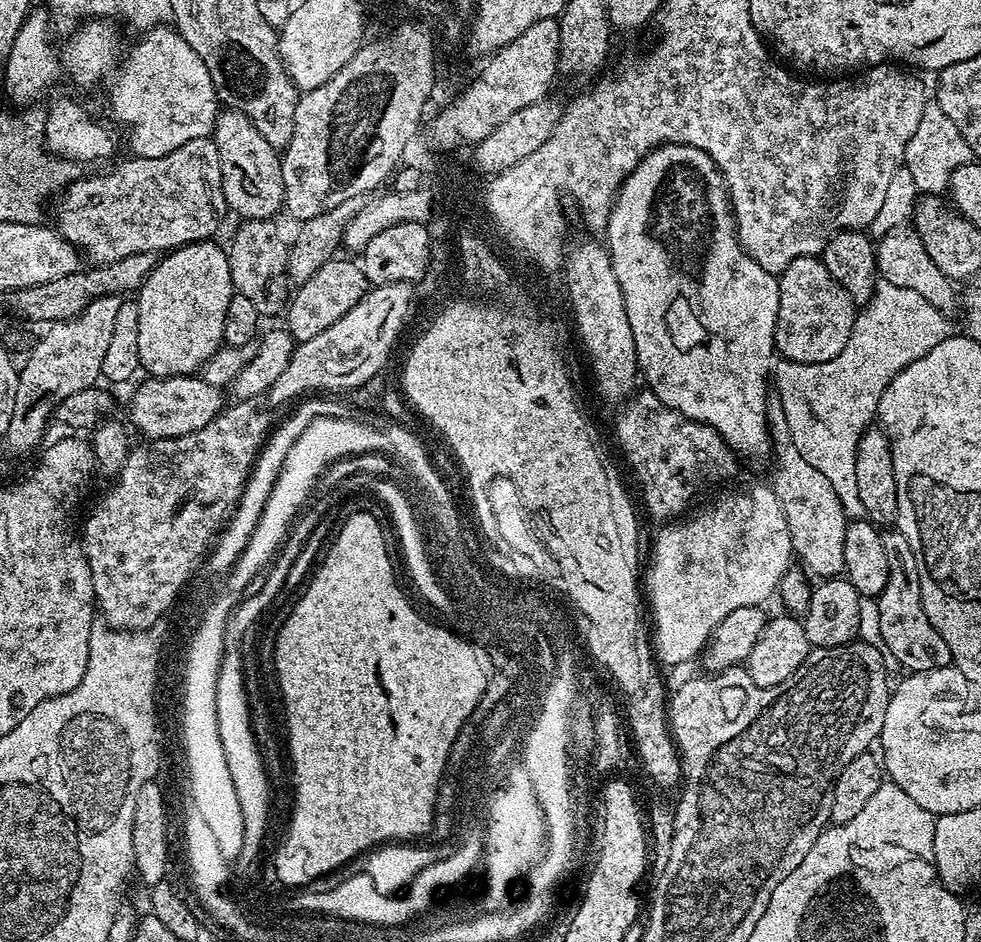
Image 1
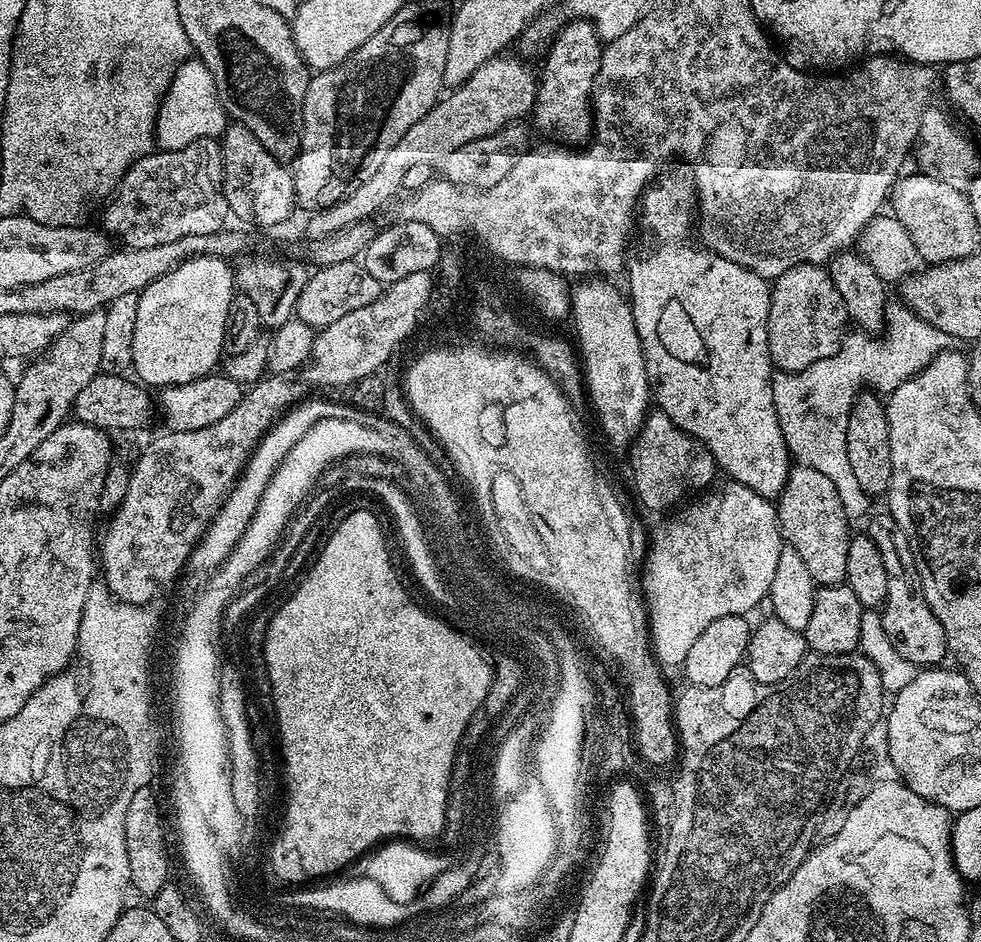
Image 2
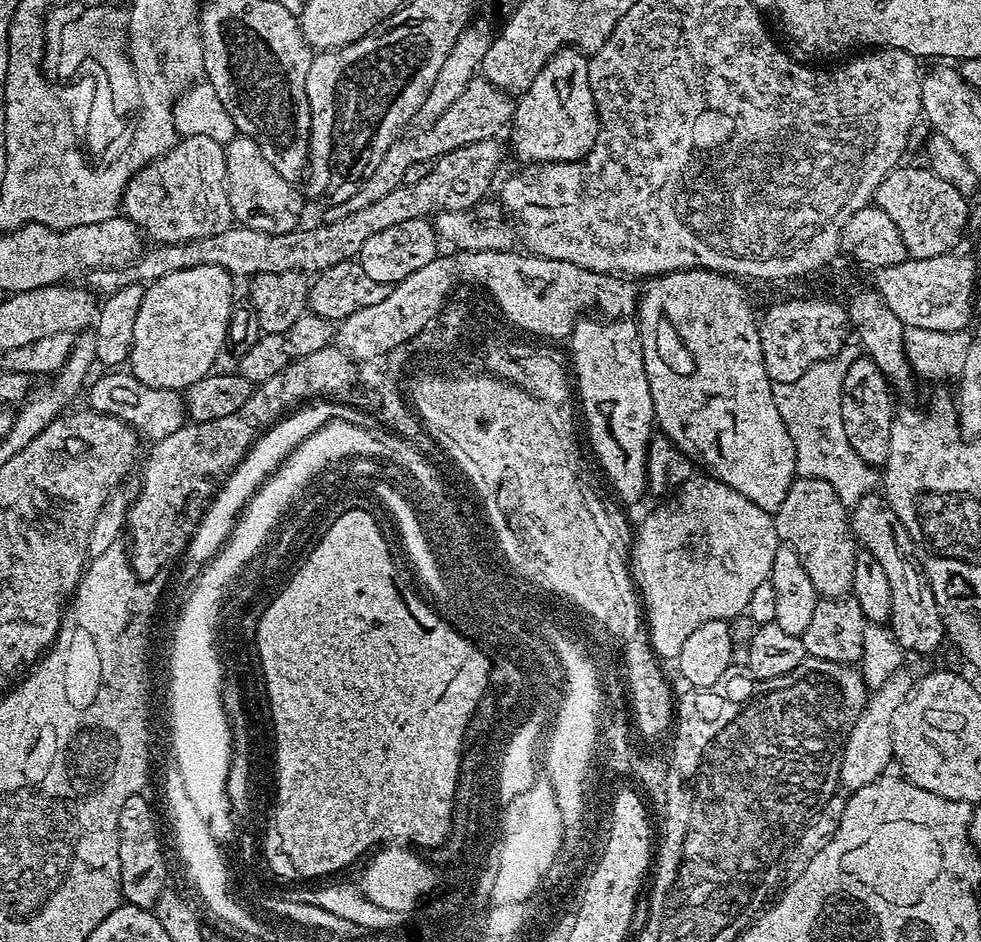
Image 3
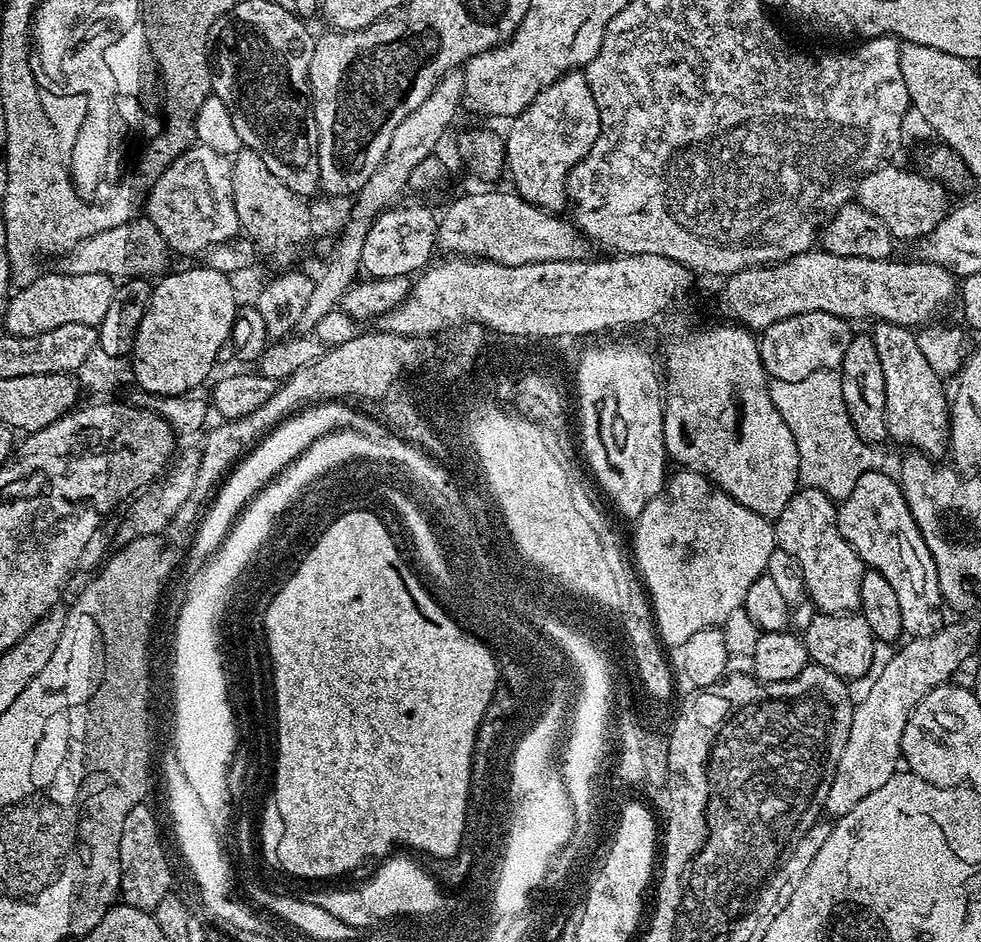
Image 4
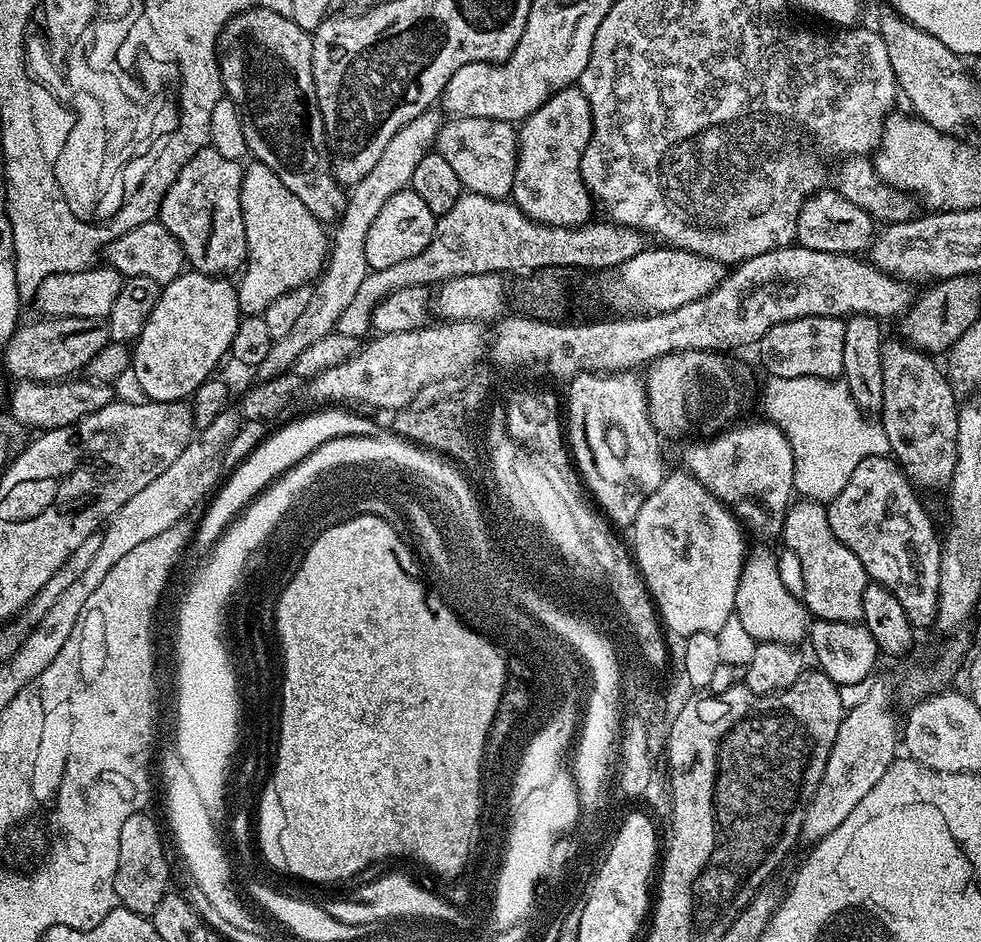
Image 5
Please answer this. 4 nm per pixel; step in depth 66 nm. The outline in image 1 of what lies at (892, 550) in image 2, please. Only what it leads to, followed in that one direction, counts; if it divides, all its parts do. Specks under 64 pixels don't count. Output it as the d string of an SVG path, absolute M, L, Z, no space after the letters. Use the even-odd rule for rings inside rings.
M888 530L883 533L886 546L886 558L890 562L890 574L886 578L886 586L880 596L875 597L879 611L879 629L882 630L883 651L908 668L909 673L925 672L947 668L953 663L950 646L946 646L946 638L934 630L930 618L926 618L926 610L922 606L922 586L918 582L918 562L914 558L914 550L910 550L910 542L899 530Z

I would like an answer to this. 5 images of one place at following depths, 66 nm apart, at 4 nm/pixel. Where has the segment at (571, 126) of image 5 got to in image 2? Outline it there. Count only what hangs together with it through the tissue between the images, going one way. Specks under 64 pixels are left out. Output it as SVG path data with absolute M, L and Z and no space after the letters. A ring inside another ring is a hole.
M572 18L557 31L547 48L544 69L538 72L536 105L531 110L530 120L536 123L538 131L553 136L556 139L553 141L561 145L587 145L594 132L592 87L600 65L600 35L588 20Z

